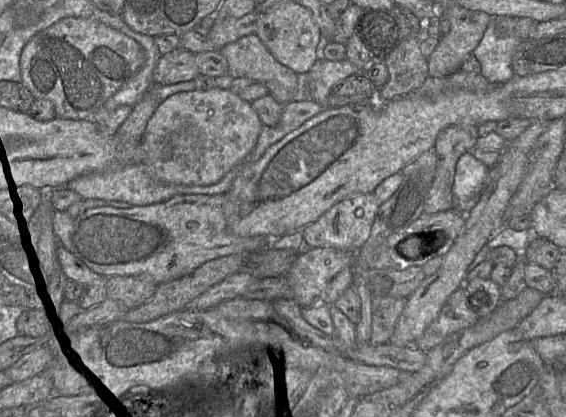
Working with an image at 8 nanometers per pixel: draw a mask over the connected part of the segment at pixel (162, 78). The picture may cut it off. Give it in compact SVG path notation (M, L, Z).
M185 48L162 55L153 73L154 85L170 85L194 80L200 75L194 53Z

